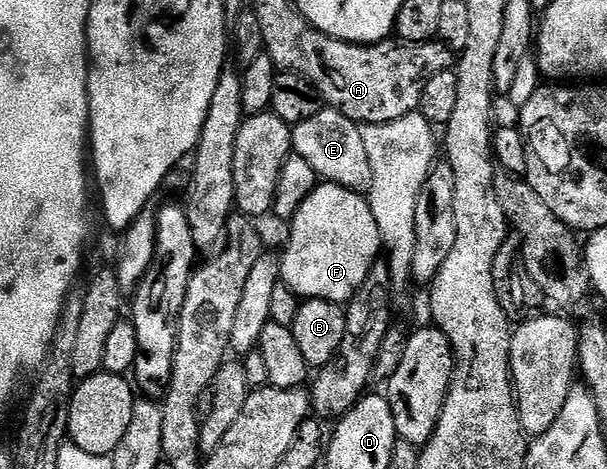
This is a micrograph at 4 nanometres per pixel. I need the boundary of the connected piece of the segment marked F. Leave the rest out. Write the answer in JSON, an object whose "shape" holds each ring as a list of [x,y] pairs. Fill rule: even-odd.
{"shape":[[[332,182],[316,185],[305,204],[290,219],[291,239],[287,251],[281,254],[281,280],[300,299],[320,298],[346,304],[359,291],[375,263],[381,258],[381,243],[377,232],[377,220],[373,220],[371,203],[364,195]]]}

